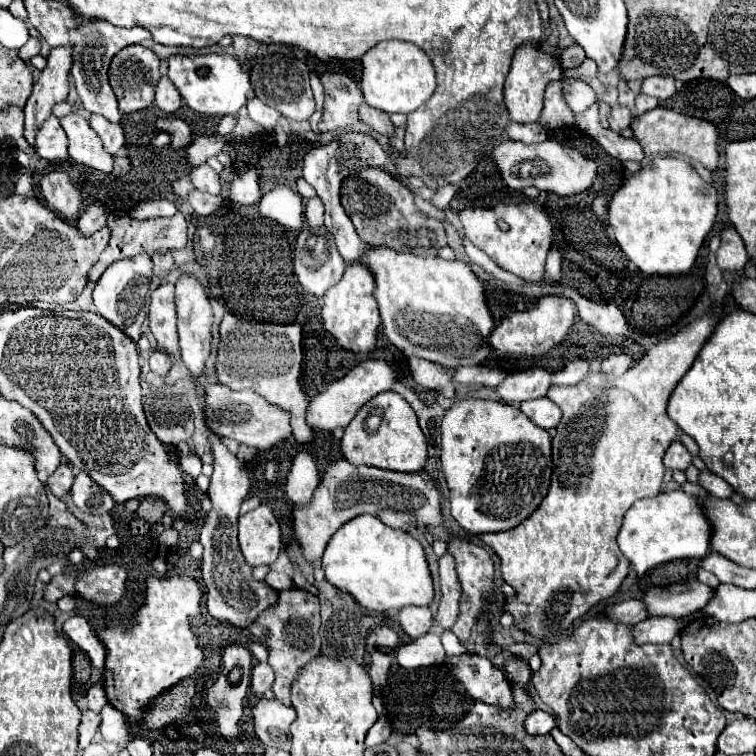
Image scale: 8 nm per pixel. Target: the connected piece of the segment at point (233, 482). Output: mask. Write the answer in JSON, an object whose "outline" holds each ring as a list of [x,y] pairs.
{"outline":[[[206,429],[206,433],[208,433],[210,449],[214,455],[214,473],[210,477],[210,489],[208,489],[212,511],[208,513],[206,523],[202,527],[202,535],[200,535],[200,543],[204,545],[202,575],[204,575],[206,589],[208,589],[206,605],[212,617],[220,621],[228,621],[236,627],[250,627],[250,623],[254,623],[254,619],[262,611],[266,611],[266,607],[274,607],[278,603],[278,593],[270,585],[258,583],[252,579],[252,569],[246,565],[244,555],[240,553],[240,547],[238,547],[238,539],[236,539],[238,511],[250,487],[246,469],[242,461],[236,459],[236,455],[228,451],[220,435],[216,435],[210,429]]]}

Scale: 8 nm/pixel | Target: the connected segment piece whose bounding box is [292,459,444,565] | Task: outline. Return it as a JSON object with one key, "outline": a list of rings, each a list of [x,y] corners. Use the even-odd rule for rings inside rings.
{"outline":[[[338,459],[330,463],[330,467],[324,471],[322,483],[316,487],[312,501],[304,505],[294,505],[292,509],[292,531],[304,559],[316,565],[322,559],[328,539],[346,521],[362,513],[370,513],[382,523],[404,531],[412,527],[444,525],[444,517],[440,513],[440,493],[434,479],[426,471],[400,473],[370,465],[352,465],[346,459]]]}

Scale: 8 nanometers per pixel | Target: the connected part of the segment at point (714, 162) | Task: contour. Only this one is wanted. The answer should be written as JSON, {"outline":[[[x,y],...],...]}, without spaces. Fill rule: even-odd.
{"outline":[[[656,107],[646,115],[634,117],[634,123],[630,127],[634,129],[634,137],[642,143],[646,157],[676,153],[676,155],[686,155],[690,159],[700,161],[710,171],[718,167],[718,129],[710,121],[674,113],[664,107]]]}

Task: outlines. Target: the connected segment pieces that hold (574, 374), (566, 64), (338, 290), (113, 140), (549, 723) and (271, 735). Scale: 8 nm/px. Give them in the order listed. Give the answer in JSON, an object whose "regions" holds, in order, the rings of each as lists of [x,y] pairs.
{"regions":[[[[574,359],[572,363],[568,363],[562,371],[553,373],[553,385],[576,385],[578,381],[582,381],[590,371],[590,359]]],[[[572,45],[572,47],[566,47],[564,51],[562,51],[562,55],[560,55],[560,65],[562,65],[562,69],[566,71],[566,69],[572,69],[572,67],[576,67],[580,61],[584,61],[584,51],[578,47],[578,45]]],[[[352,261],[342,279],[330,287],[322,297],[324,329],[336,337],[336,341],[348,351],[372,351],[376,347],[376,329],[380,325],[380,313],[374,299],[376,279],[374,273],[360,261]]],[[[92,115],[90,127],[100,135],[102,143],[110,155],[116,155],[120,151],[120,147],[124,145],[124,131],[122,131],[120,123],[112,123],[102,115]]],[[[538,709],[538,711],[534,711],[532,715],[526,717],[524,727],[532,735],[546,735],[546,733],[550,733],[556,727],[556,717],[550,715],[548,711],[540,711]]],[[[258,699],[252,707],[252,715],[254,731],[266,747],[290,750],[290,723],[296,719],[294,707],[288,707],[278,699]]]]}

